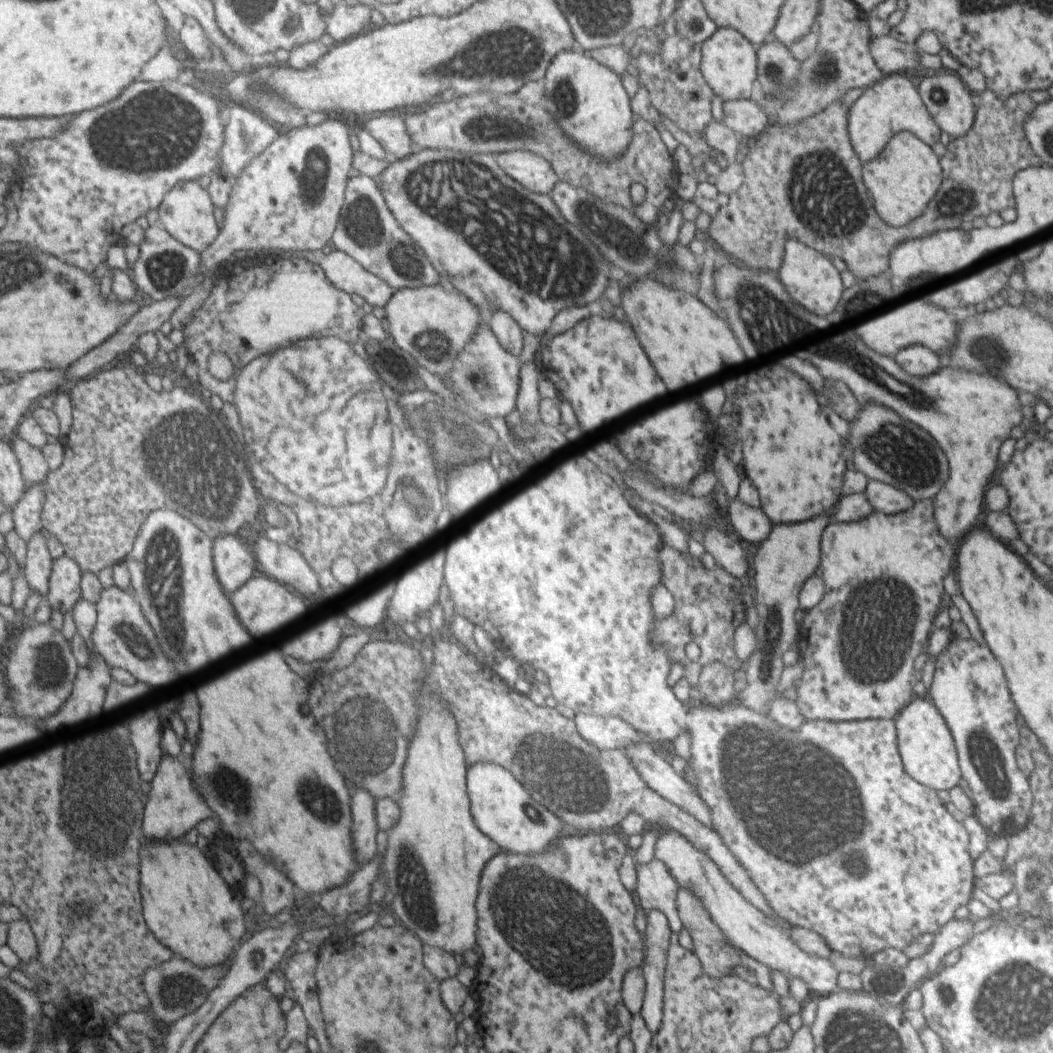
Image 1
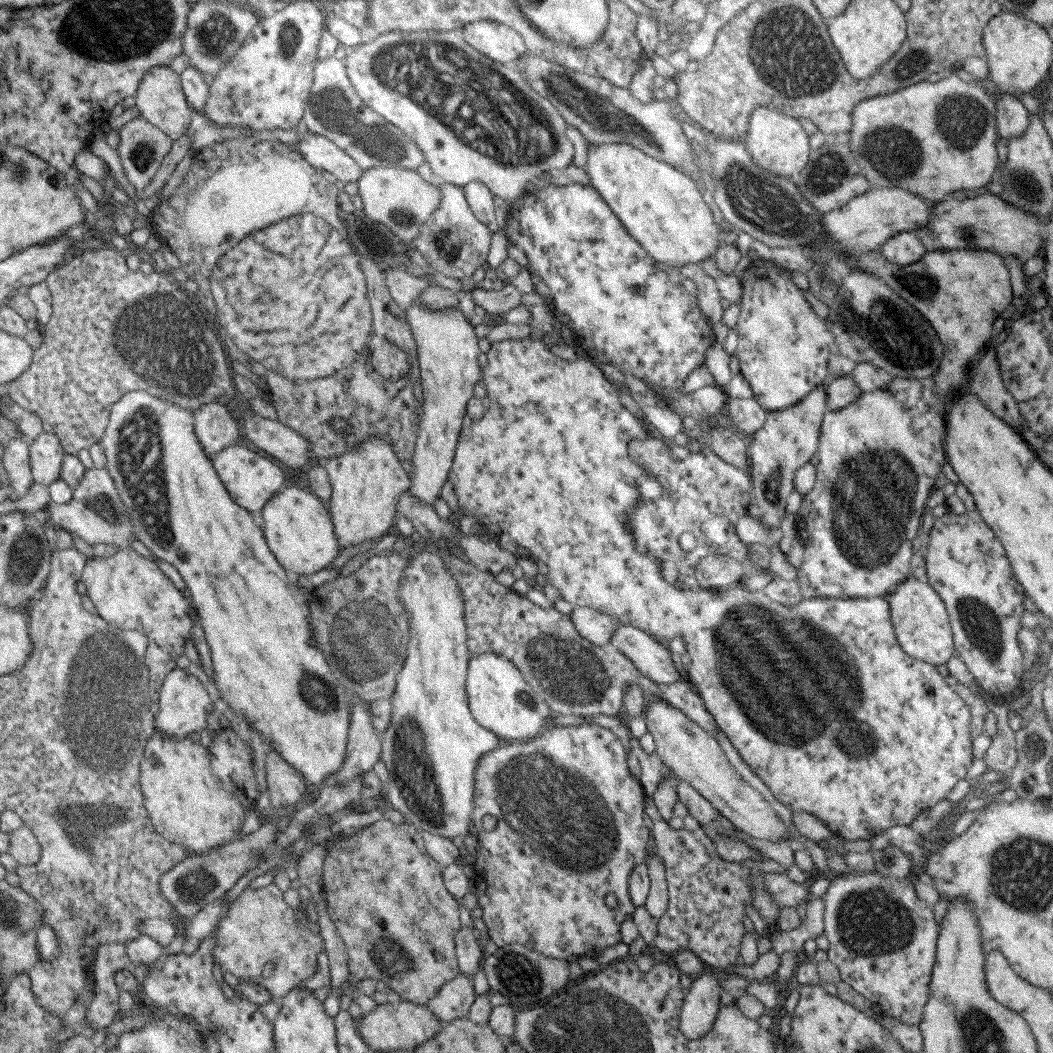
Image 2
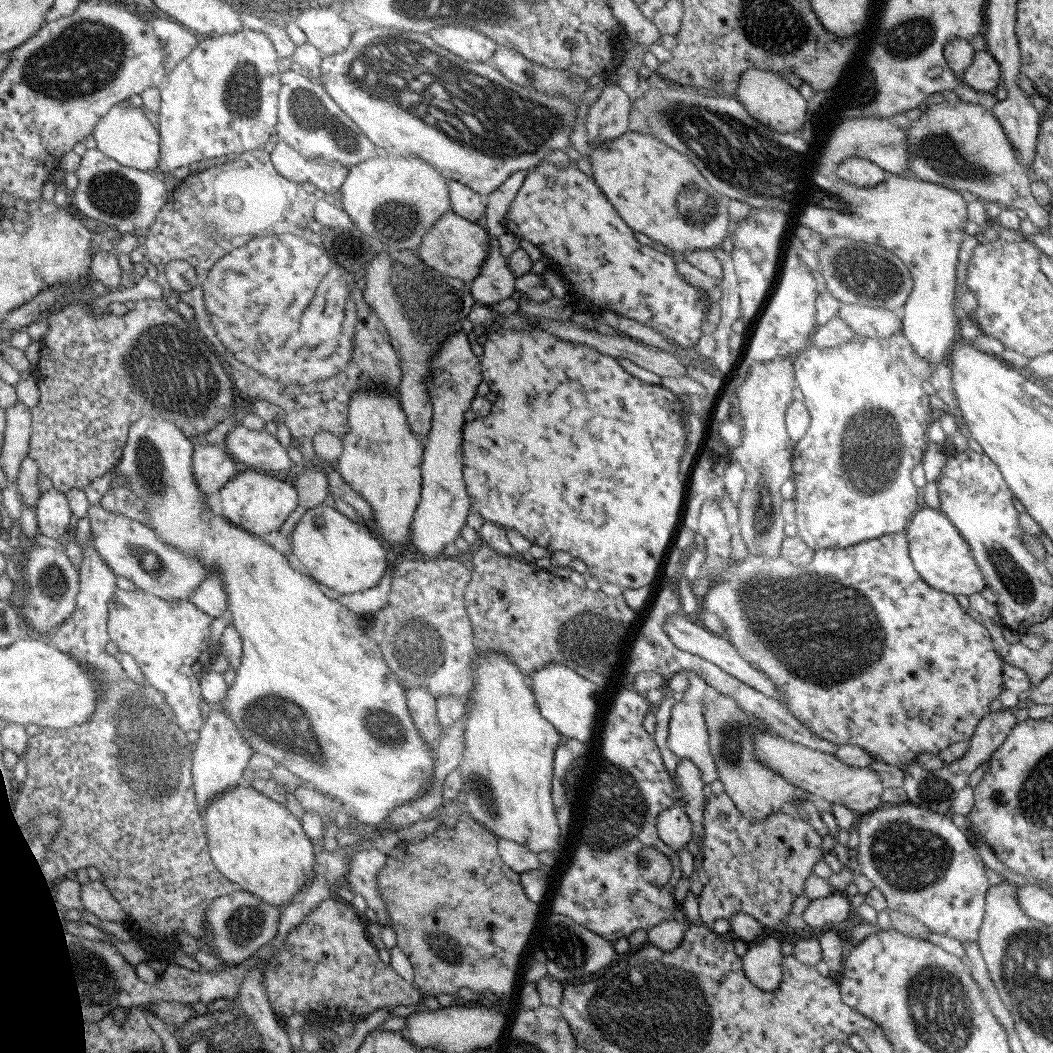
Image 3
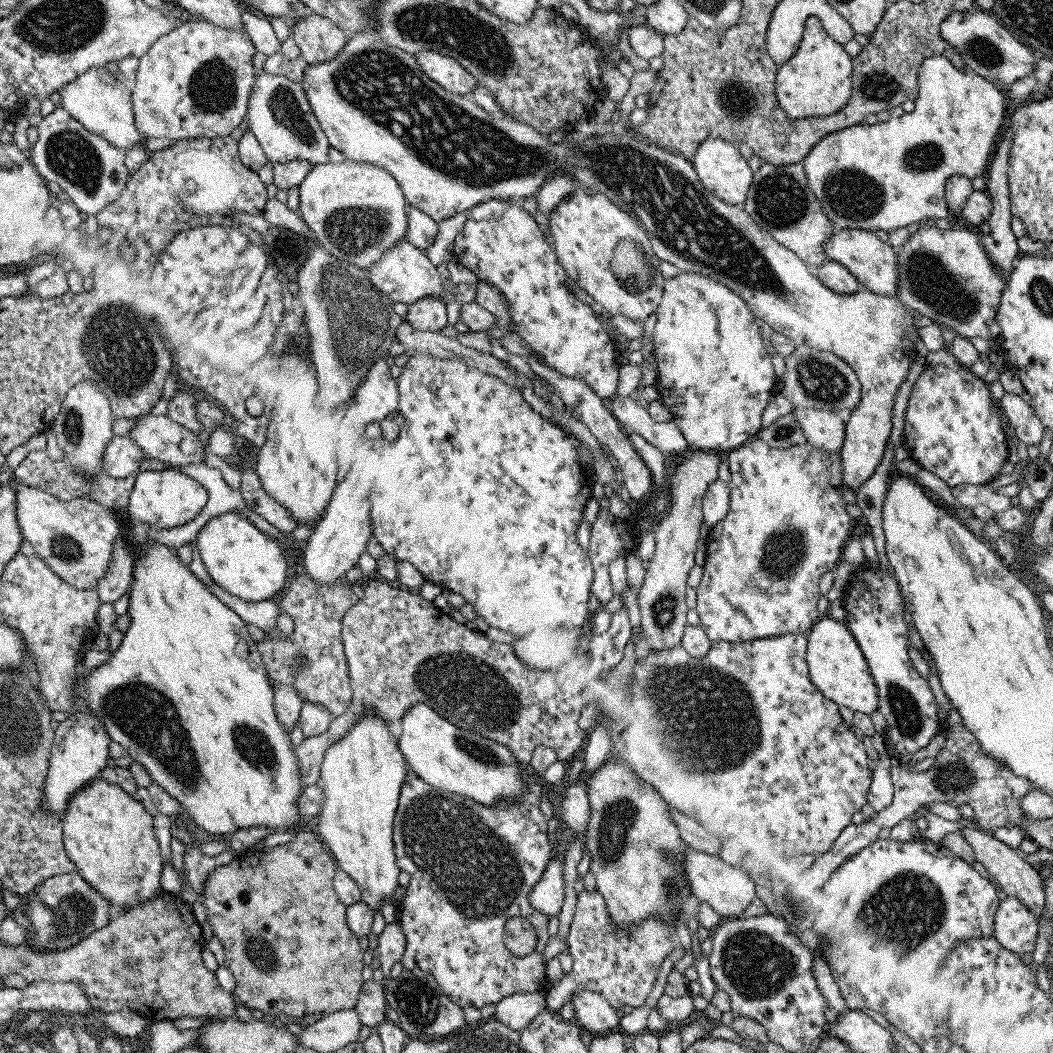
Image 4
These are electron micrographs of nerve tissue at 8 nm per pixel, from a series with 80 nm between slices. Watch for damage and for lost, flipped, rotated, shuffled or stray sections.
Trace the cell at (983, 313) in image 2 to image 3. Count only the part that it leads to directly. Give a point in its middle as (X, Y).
(920, 223)

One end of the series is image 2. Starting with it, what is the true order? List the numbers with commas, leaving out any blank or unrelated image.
2, 1, 3, 4

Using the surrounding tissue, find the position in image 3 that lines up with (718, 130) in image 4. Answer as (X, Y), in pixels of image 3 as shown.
(760, 59)

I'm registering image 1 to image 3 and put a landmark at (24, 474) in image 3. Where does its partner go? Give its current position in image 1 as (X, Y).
(37, 541)

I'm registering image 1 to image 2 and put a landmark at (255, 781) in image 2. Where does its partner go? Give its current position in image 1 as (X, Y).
(253, 881)

